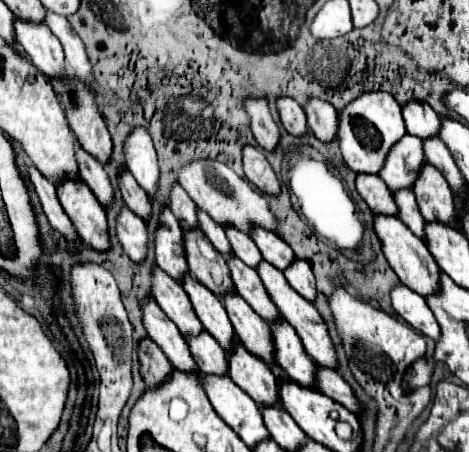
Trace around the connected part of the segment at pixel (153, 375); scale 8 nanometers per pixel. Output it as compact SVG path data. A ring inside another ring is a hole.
M144 339L138 345L138 357L140 357L140 373L148 387L158 387L168 381L168 377L174 373L174 365L168 361L168 357L158 349L158 345L152 339Z

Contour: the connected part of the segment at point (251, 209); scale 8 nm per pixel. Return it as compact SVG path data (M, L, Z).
M192 161L180 169L180 185L186 189L192 201L202 211L206 211L218 225L230 225L242 233L250 233L252 227L262 227L270 233L280 235L278 217L270 211L268 201L228 165L222 165L218 161Z

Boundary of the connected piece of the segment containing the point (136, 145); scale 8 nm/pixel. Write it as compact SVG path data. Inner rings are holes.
M138 127L126 141L126 161L128 169L138 181L138 185L148 193L150 199L158 193L158 181L160 181L160 167L156 159L156 151L150 139L150 133L142 127Z

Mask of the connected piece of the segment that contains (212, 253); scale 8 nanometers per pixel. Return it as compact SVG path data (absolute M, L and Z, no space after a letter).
M186 231L186 255L190 275L202 285L206 285L216 297L236 293L224 257L220 257L220 253L212 247L212 243L202 231Z

